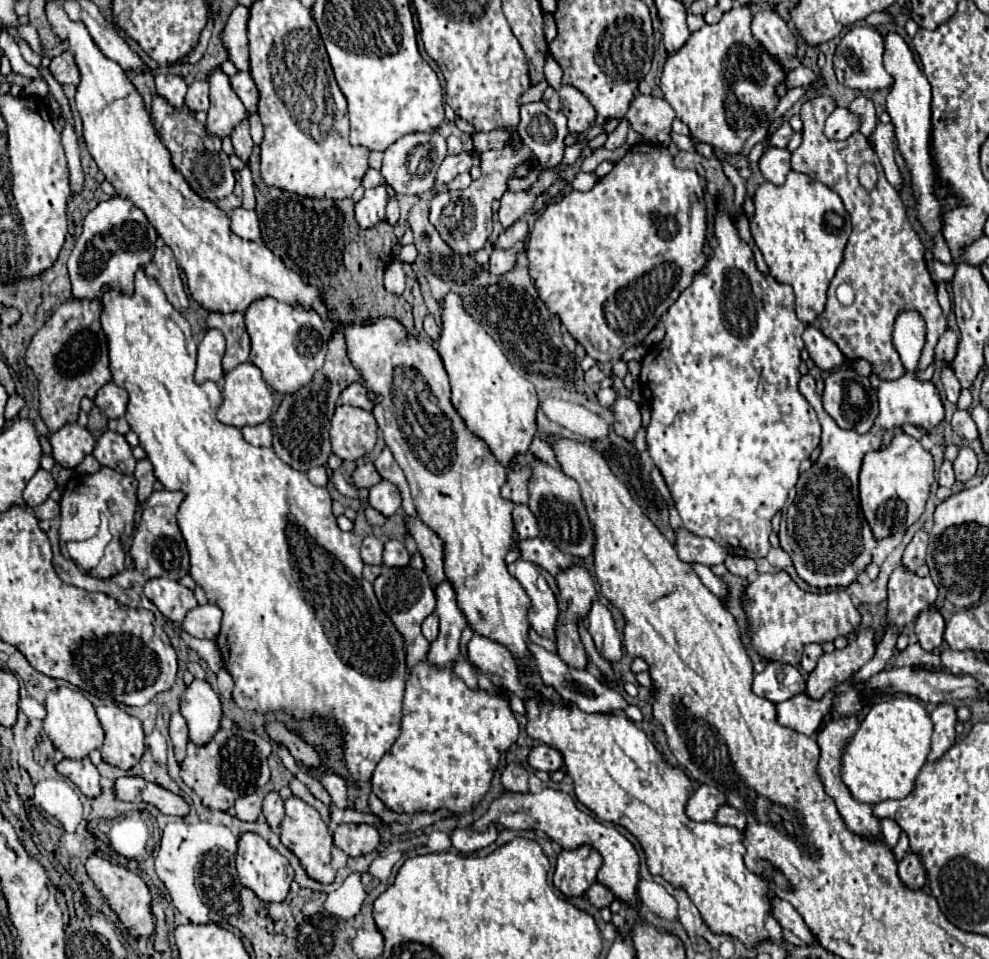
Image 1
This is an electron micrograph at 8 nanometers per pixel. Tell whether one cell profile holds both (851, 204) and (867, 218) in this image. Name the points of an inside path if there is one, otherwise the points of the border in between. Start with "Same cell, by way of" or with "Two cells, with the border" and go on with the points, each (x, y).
Same cell, by way of (854, 198)

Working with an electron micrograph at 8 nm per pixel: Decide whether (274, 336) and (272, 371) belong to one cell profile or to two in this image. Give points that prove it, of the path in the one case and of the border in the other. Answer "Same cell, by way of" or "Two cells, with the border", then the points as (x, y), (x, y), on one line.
Same cell, by way of (269, 368)

